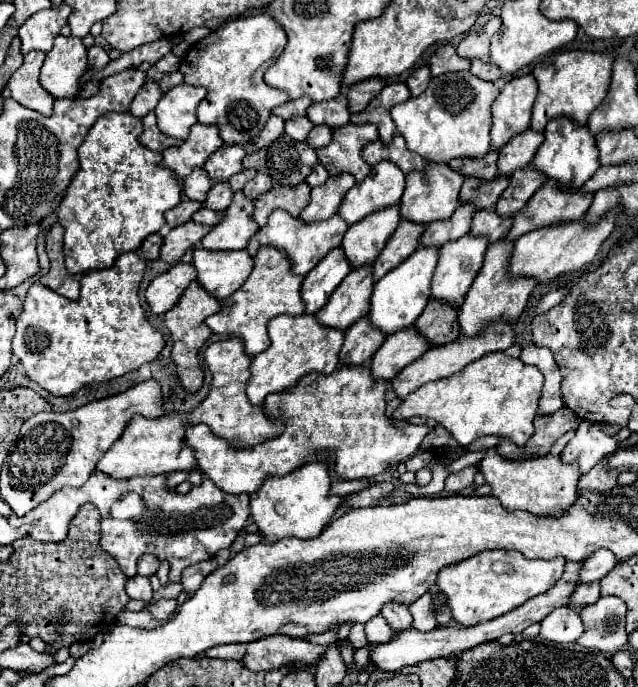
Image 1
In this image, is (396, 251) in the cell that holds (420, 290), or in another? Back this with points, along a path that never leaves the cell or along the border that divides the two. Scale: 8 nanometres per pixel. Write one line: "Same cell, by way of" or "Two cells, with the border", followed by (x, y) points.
Two cells, with the border (375, 282), (383, 279), (384, 275), (387, 275), (392, 269), (399, 267), (400, 263), (408, 259), (420, 246)

